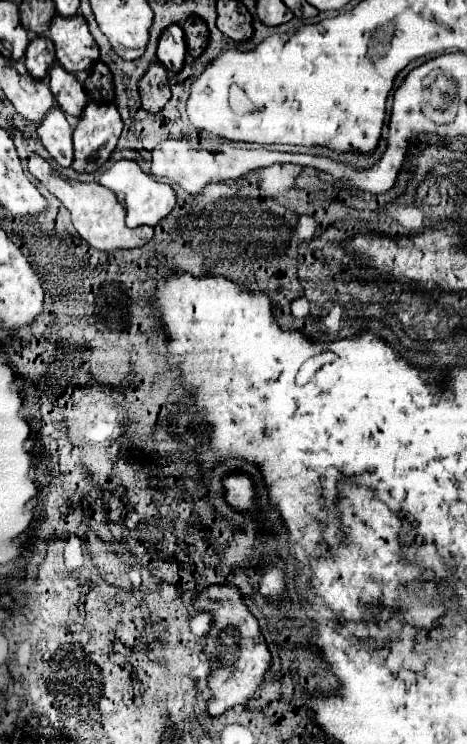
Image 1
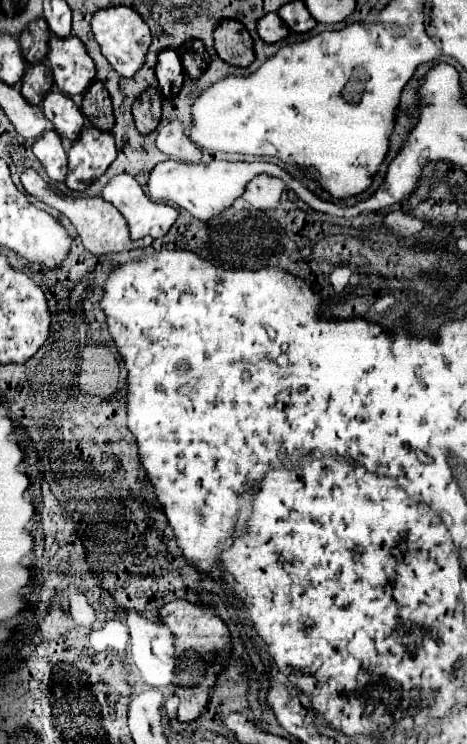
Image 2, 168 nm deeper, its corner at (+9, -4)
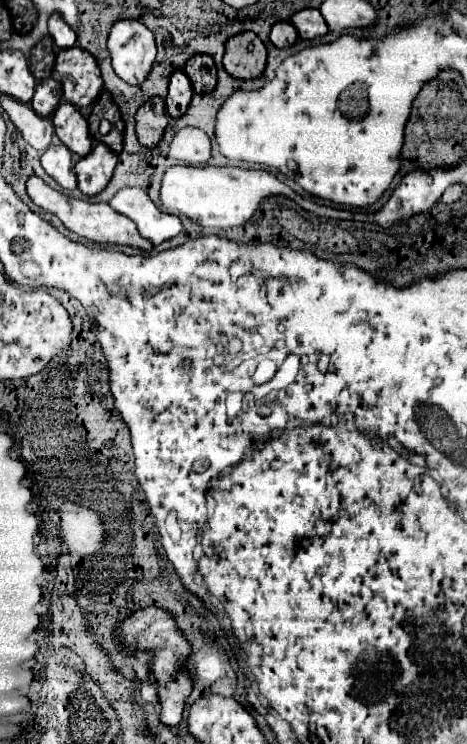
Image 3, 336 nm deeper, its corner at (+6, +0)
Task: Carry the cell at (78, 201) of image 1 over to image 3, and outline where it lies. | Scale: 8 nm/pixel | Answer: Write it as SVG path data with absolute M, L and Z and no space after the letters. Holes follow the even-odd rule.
M31 176L27 180L27 194L29 198L43 210L53 212L55 216L61 218L61 222L77 232L79 236L97 242L97 244L127 244L127 246L137 246L143 250L151 250L153 244L149 240L143 240L135 228L135 224L131 220L127 220L127 216L119 216L119 212L115 212L107 202L85 202L85 200L77 200L71 196L63 196L61 192L57 192L55 188L47 186L39 176Z

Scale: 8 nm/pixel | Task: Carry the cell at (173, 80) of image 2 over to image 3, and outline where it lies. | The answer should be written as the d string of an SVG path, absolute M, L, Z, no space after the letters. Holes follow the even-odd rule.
M177 68L177 70L171 74L169 92L167 92L167 98L165 98L169 116L173 116L173 118L183 116L185 110L187 110L187 106L189 106L189 102L191 102L191 96L193 96L193 88L191 88L189 78L185 76L183 70Z

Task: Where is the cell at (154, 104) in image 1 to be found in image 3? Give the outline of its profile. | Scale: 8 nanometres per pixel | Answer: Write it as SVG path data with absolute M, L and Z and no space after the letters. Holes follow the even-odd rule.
M153 96L151 100L147 100L139 108L139 112L135 116L135 122L137 122L137 138L139 138L139 142L143 146L147 146L147 148L157 146L157 142L161 140L161 136L165 132L167 122L169 122L165 100L159 98L159 96Z

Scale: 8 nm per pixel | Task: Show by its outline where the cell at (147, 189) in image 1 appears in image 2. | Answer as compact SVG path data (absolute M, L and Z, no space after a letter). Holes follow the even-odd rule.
M128 174L114 176L114 178L104 186L102 198L108 200L114 208L118 208L118 212L126 218L132 240L138 240L138 238L144 238L144 236L162 238L162 236L172 228L172 224L174 224L176 218L178 218L178 212L176 212L172 206L152 202L152 200L144 194L142 186L140 186L132 176L128 176Z

